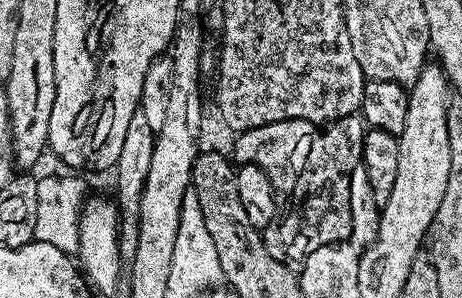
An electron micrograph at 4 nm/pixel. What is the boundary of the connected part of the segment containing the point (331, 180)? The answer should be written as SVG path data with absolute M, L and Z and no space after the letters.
M352 115L322 127L307 120L285 120L237 133L233 159L239 165L260 166L278 190L289 186L290 159L299 148L294 181L286 197L281 197L278 215L262 232L263 242L277 262L298 266L320 246L349 241L348 182L352 170L362 159L363 128L363 121Z

